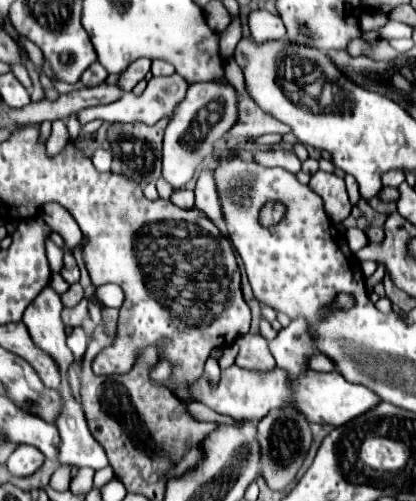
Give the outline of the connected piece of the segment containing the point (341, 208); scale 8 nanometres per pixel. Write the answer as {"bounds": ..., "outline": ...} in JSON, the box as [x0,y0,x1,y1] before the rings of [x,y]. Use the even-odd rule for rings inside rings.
{"bounds":[309,170,351,222],"outline":[[[317,170],[311,176],[309,186],[313,192],[317,192],[323,198],[325,212],[329,214],[329,218],[333,222],[343,222],[349,216],[351,202],[349,202],[343,178],[335,176],[335,174],[327,174],[323,170]]]}

